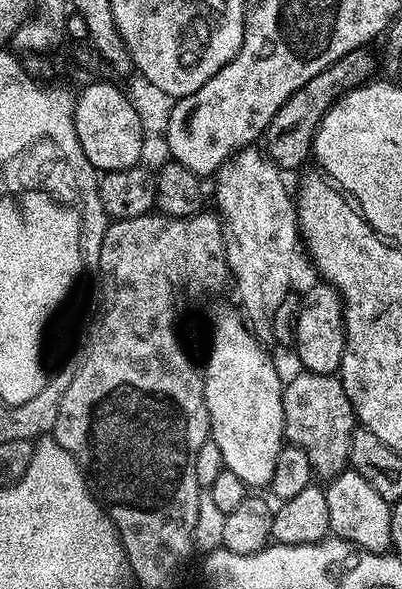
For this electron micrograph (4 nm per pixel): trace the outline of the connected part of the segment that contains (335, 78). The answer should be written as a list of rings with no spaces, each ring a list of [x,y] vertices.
[[[363,48],[348,52],[348,56],[340,56],[340,60],[328,64],[324,72],[316,72],[316,76],[308,80],[308,84],[296,88],[296,92],[292,92],[292,96],[288,96],[284,104],[280,104],[276,116],[272,116],[272,120],[264,131],[264,143],[266,142],[264,152],[277,164],[279,170],[289,172],[297,166],[304,165],[306,158],[308,162],[312,154],[314,129],[317,128],[324,112],[332,108],[337,98],[375,77],[374,58],[369,54],[370,52],[369,49]]]

